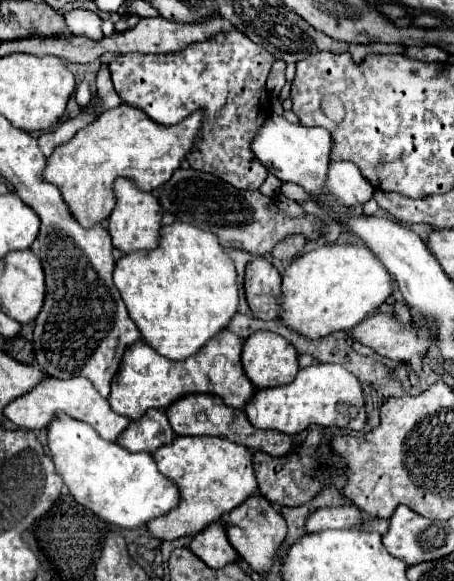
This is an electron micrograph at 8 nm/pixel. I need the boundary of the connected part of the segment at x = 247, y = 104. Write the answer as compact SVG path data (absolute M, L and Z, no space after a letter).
M233 29L229 33L219 33L209 41L191 43L183 51L171 55L143 55L143 53L119 55L109 63L109 71L117 95L125 103L143 109L153 121L161 125L175 125L193 111L203 109L205 123L201 135L191 153L187 155L191 167L213 173L223 181L229 181L233 187L257 189L265 181L269 171L255 159L251 143L259 131L259 125L263 125L271 113L271 101L269 101L269 91L265 89L265 81L273 61L275 57L265 47L259 47L257 43L247 39L247 35Z

